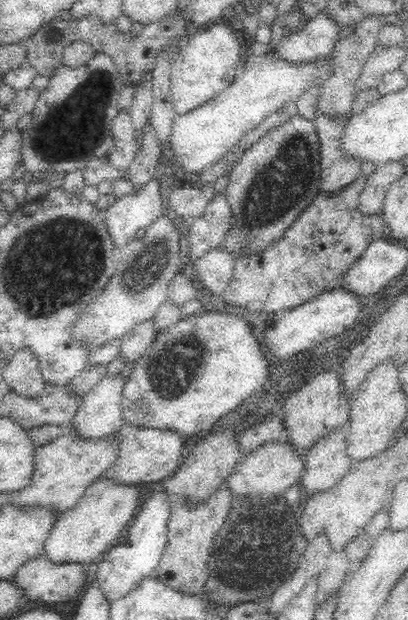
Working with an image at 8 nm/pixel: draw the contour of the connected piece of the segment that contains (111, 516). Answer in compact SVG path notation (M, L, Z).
M95 479L82 492L81 498L71 510L58 517L49 530L41 556L44 562L63 566L79 564L87 567L101 559L121 536L138 507L135 487L118 486L108 480Z

